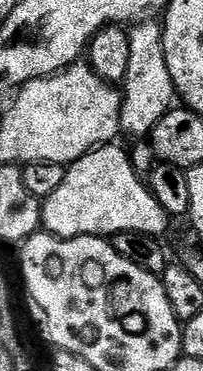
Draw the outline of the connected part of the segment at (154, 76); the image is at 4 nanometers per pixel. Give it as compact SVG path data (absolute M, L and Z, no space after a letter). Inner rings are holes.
M140 20L129 29L129 71L125 71L125 79L121 82L123 102L119 128L131 139L150 138L153 127L165 119L177 101L175 84L169 75L169 63L165 63L163 27L158 20L151 20Z

